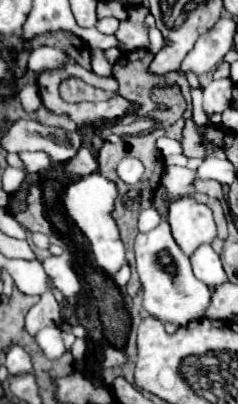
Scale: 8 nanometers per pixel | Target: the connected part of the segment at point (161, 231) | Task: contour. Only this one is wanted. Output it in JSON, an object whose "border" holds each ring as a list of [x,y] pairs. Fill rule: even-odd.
{"border":[[[155,201],[153,205],[155,205],[155,209],[159,209],[163,213],[161,225],[153,231],[139,233],[135,239],[135,265],[137,265],[137,273],[139,273],[139,281],[141,281],[143,309],[151,317],[155,317],[163,323],[187,325],[189,321],[201,319],[205,315],[205,309],[209,307],[209,301],[211,301],[211,289],[207,285],[201,285],[201,281],[197,281],[197,277],[191,271],[189,259],[181,253],[181,249],[177,249],[177,243],[173,241],[173,235],[169,233],[169,223],[165,217],[163,203]],[[161,251],[169,251],[169,255],[173,257],[173,265],[177,265],[177,273],[173,273],[173,277],[169,277],[169,273],[165,273],[165,269],[157,269],[157,253],[161,253]]]}

